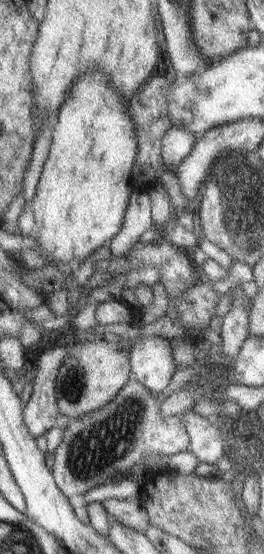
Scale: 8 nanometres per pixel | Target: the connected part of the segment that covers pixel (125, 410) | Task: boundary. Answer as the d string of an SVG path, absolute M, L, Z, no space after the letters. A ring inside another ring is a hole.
M132 377L117 396L91 413L70 421L63 429L61 445L53 453L53 477L66 498L88 493L115 478L130 476L131 468L141 463L149 453L170 455L190 448L191 434L185 429L181 414L161 415L160 393L153 393Z

